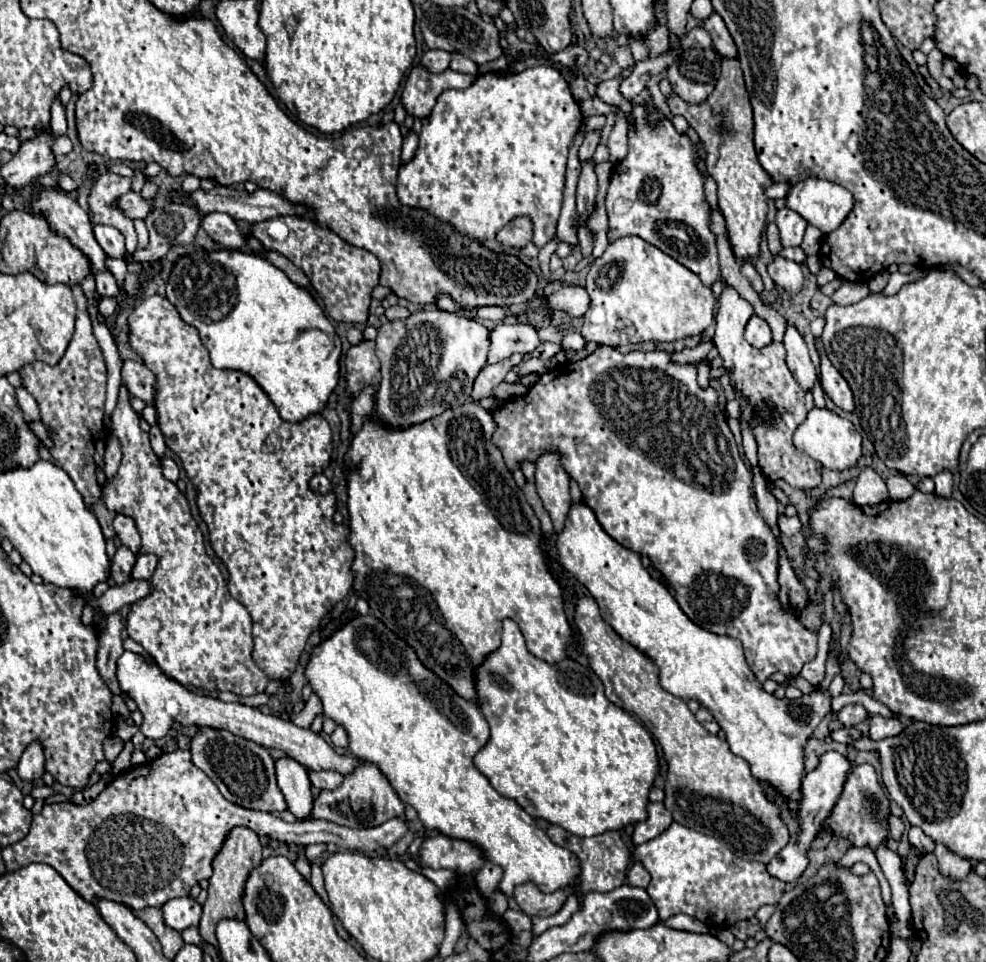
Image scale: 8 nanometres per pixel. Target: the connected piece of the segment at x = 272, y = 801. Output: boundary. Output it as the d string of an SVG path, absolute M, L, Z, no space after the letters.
M200 728L190 738L190 754L192 764L212 778L212 782L218 786L226 800L242 808L252 808L260 812L282 812L288 808L276 784L274 758L264 746L242 736L234 736L228 730Z

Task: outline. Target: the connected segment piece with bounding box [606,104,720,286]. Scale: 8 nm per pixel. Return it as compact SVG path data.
M636 104L634 106L634 118L636 118L636 130L628 132L628 156L620 164L614 166L610 176L610 186L606 194L606 214L608 214L608 242L614 242L624 236L638 236L686 268L690 268L694 274L700 276L700 280L708 286L712 286L720 278L718 268L718 252L716 252L716 240L714 234L708 228L708 206L704 196L704 176L698 172L694 164L694 156L700 154L704 158L702 144L692 146L688 136L682 136L674 130L670 120L660 122L658 126L646 124L646 110Z

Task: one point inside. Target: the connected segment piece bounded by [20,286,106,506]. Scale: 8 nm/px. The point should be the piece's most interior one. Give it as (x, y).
(71, 394)

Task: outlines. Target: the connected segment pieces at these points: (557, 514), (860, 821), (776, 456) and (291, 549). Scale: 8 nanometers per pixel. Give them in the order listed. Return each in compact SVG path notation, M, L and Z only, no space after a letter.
M546 452L544 456L540 456L540 460L536 462L536 490L552 518L554 534L562 532L572 506L568 482L570 478L564 472L560 458L556 454Z
M860 764L846 780L842 796L838 804L832 808L832 814L828 816L826 824L834 830L834 834L848 838L854 846L870 846L874 850L876 844L880 844L880 840L888 838L888 816L890 806L878 784L874 768L870 764Z
M726 288L718 300L716 312L716 334L714 346L718 348L720 358L724 360L724 368L730 374L730 382L734 386L736 398L746 398L748 404L740 412L740 422L748 422L758 442L758 462L760 470L768 480L784 480L792 488L800 488L804 492L816 488L820 484L822 466L806 452L794 446L794 432L800 424L806 422L808 410L804 408L804 392L792 378L786 366L786 352L780 342L772 342L768 348L752 348L744 338L744 328L754 314L750 302L740 298L734 288Z
M162 296L146 298L140 306L134 308L134 312L128 318L128 324L130 324L130 346L134 348L136 354L140 354L144 364L152 372L156 372L156 378L158 378L156 414L158 414L158 426L160 426L162 434L166 436L166 446L182 460L186 476L196 486L196 504L198 504L202 520L208 526L210 546L230 572L230 578L228 578L230 596L234 600L238 600L252 616L252 622L254 622L254 630L252 630L252 634L254 634L254 652L252 652L252 656L254 656L256 664L260 668L264 668L264 672L268 672L270 678L288 678L294 672L294 668L298 666L298 660L300 660L300 654L304 652L306 640L318 628L322 616L330 610L330 606L334 606L344 596L348 596L348 592L352 588L352 582L354 582L354 576L352 576L352 570L350 570L352 560L354 560L354 550L348 544L350 530L348 530L348 526L336 524L332 520L332 516L336 512L336 496L334 496L334 492L320 494L320 492L312 492L308 488L308 480L314 474L322 472L324 466L330 462L330 456L332 456L330 426L322 416L310 416L304 422L288 424L278 416L276 406L272 404L272 400L266 396L266 392L258 386L258 382L252 376L248 376L246 372L238 372L238 370L218 370L218 368L214 368L212 362L210 362L210 356L208 356L208 350L200 344L198 330L194 326L186 324L180 318L174 304L170 304L166 298L162 298Z

